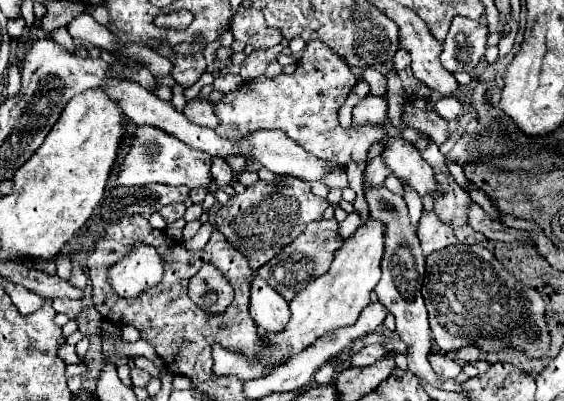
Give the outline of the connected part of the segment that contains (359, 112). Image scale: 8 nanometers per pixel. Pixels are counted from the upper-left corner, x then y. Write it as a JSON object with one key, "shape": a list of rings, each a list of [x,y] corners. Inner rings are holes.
{"shape":[[[367,95],[353,109],[353,127],[363,123],[385,125],[385,117],[387,117],[387,103],[381,97]]]}

